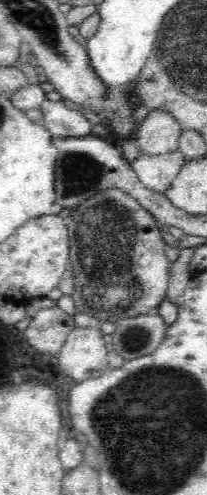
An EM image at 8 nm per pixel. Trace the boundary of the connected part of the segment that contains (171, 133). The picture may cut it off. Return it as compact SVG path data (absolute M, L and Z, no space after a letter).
M151 110L140 124L134 143L141 157L179 150L182 128L166 110Z

